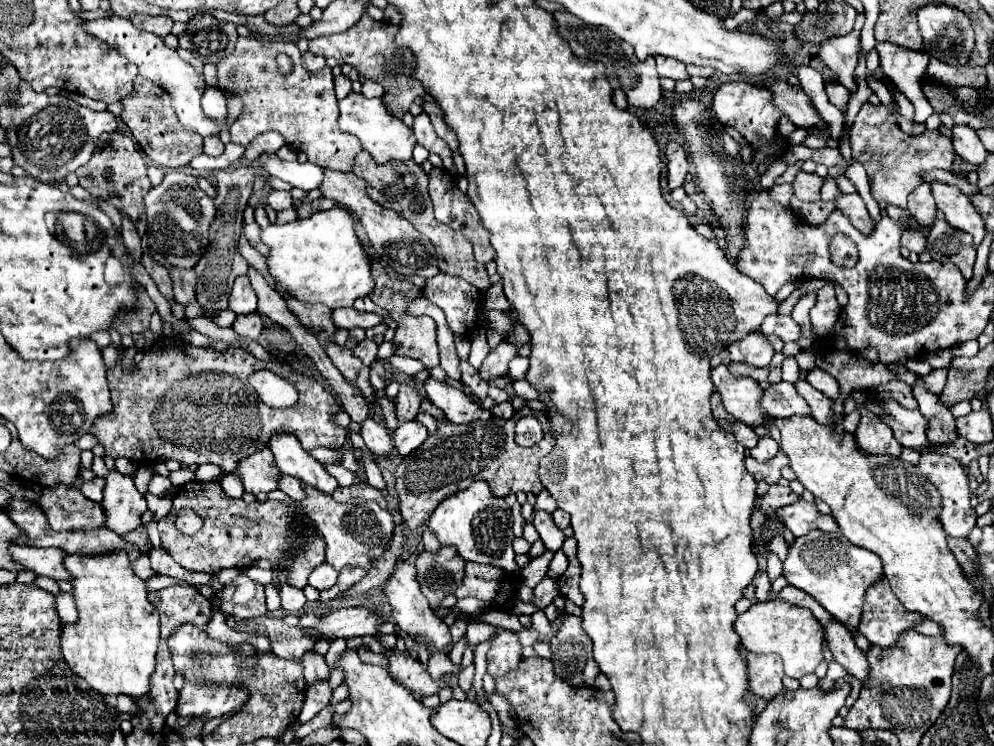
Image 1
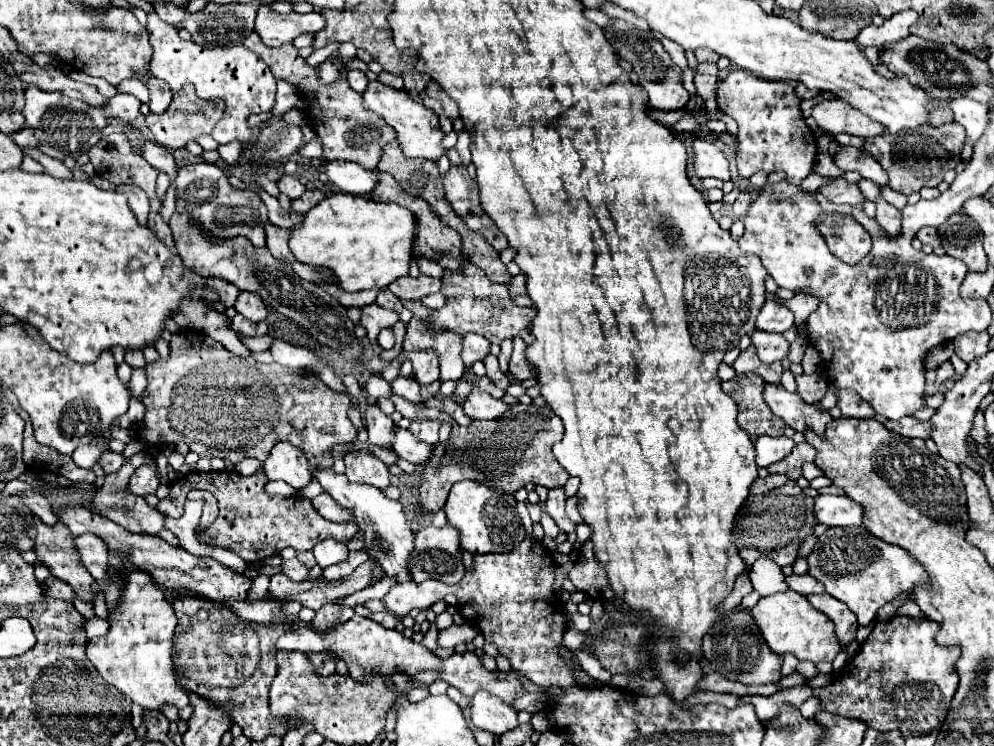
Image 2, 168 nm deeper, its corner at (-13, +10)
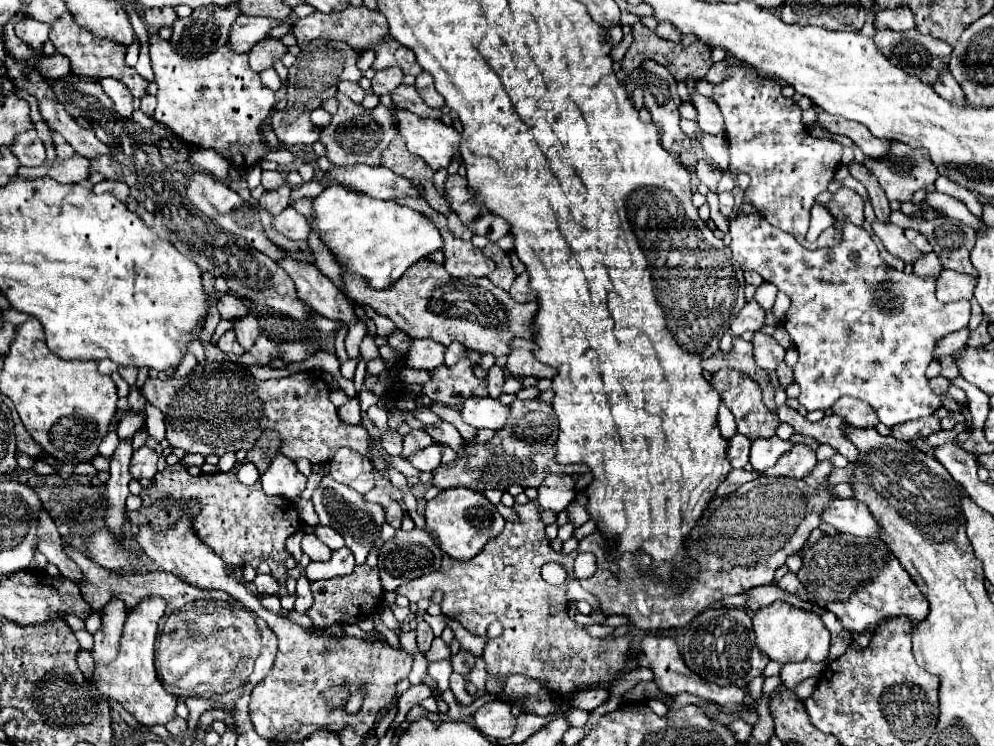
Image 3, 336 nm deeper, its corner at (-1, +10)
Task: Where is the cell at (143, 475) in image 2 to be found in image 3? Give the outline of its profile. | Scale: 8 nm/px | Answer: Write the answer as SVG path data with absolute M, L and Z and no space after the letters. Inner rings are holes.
M142 446L142 448L134 450L132 460L130 460L130 474L132 474L132 478L134 480L154 478L156 462L158 462L158 454L152 448Z

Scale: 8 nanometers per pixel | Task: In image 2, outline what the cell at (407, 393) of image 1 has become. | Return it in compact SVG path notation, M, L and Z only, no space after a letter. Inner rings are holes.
M420 350L420 352L410 352L404 354L412 366L414 366L414 376L418 384L432 384L440 376L440 366L438 366L438 356L434 350Z

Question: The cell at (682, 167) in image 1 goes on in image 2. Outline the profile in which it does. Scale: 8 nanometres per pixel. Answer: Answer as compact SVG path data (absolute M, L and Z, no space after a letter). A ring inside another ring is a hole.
M696 138L692 144L692 164L694 172L700 178L718 178L718 180L730 180L728 160L722 154L720 148L716 148L712 142Z

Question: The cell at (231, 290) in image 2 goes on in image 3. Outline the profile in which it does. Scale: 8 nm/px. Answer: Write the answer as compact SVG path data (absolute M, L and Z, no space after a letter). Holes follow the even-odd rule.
M226 292L226 294L222 294L218 300L216 300L216 304L218 304L218 310L220 310L220 316L222 318L236 318L236 316L242 316L244 312L248 312L248 308L244 306L244 302L238 298L238 296L234 296L234 294L230 294L230 292Z

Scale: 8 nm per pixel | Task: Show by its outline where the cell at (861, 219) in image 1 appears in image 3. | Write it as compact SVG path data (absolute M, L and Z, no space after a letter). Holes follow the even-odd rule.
M876 222L872 230L874 230L874 234L882 240L884 248L886 248L890 254L900 256L902 260L906 260L906 264L912 264L912 262L916 262L916 260L922 256L922 254L918 252L918 248L914 248L914 246L906 240L904 230L902 230L900 226L894 226L894 224L890 224L890 222L886 222L886 224Z

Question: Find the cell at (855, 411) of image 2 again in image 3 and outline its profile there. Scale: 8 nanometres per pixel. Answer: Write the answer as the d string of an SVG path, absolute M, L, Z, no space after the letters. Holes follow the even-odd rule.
M846 396L838 398L832 406L832 412L858 428L868 428L868 426L878 424L874 410L866 402L856 400L856 398L846 398Z

